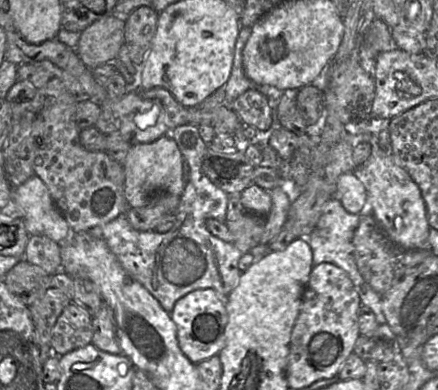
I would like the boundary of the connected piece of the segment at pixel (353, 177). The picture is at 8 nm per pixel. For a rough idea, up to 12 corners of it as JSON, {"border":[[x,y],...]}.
{"border":[[341,174],[335,198],[351,214],[370,213],[363,180]]}

